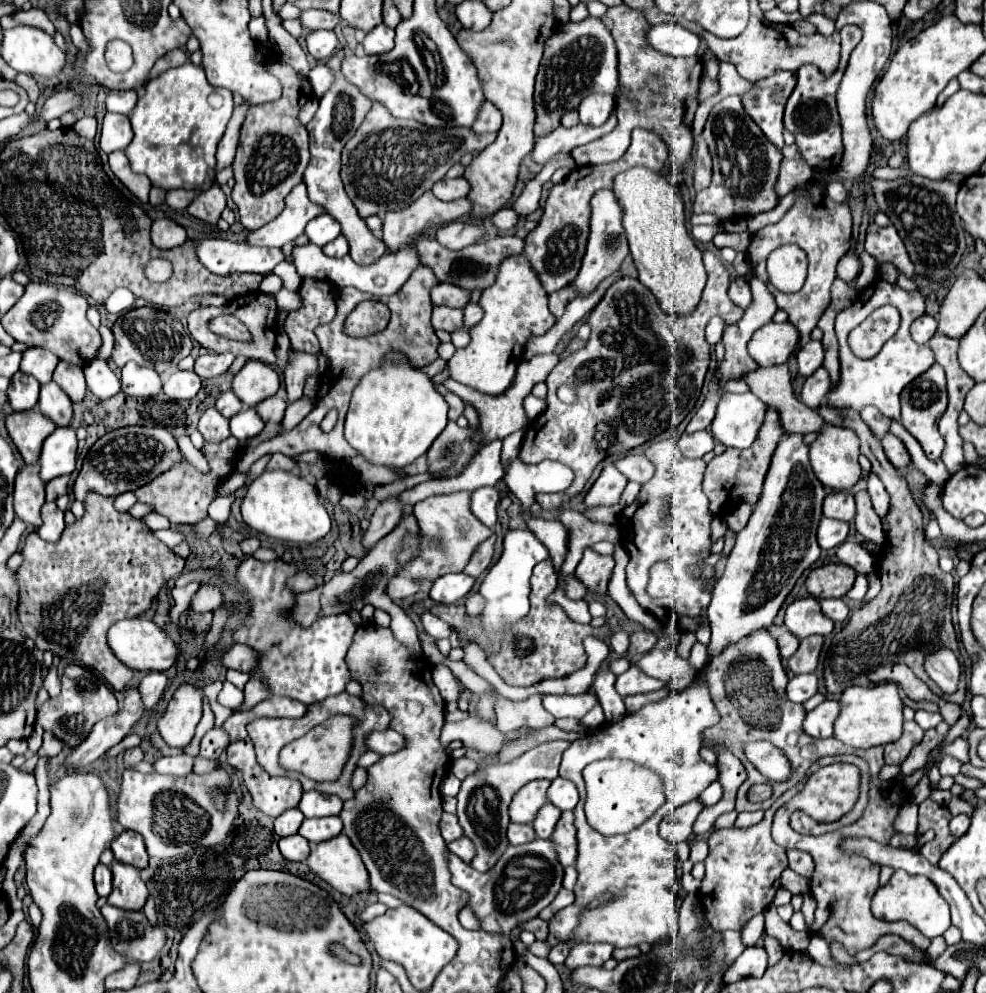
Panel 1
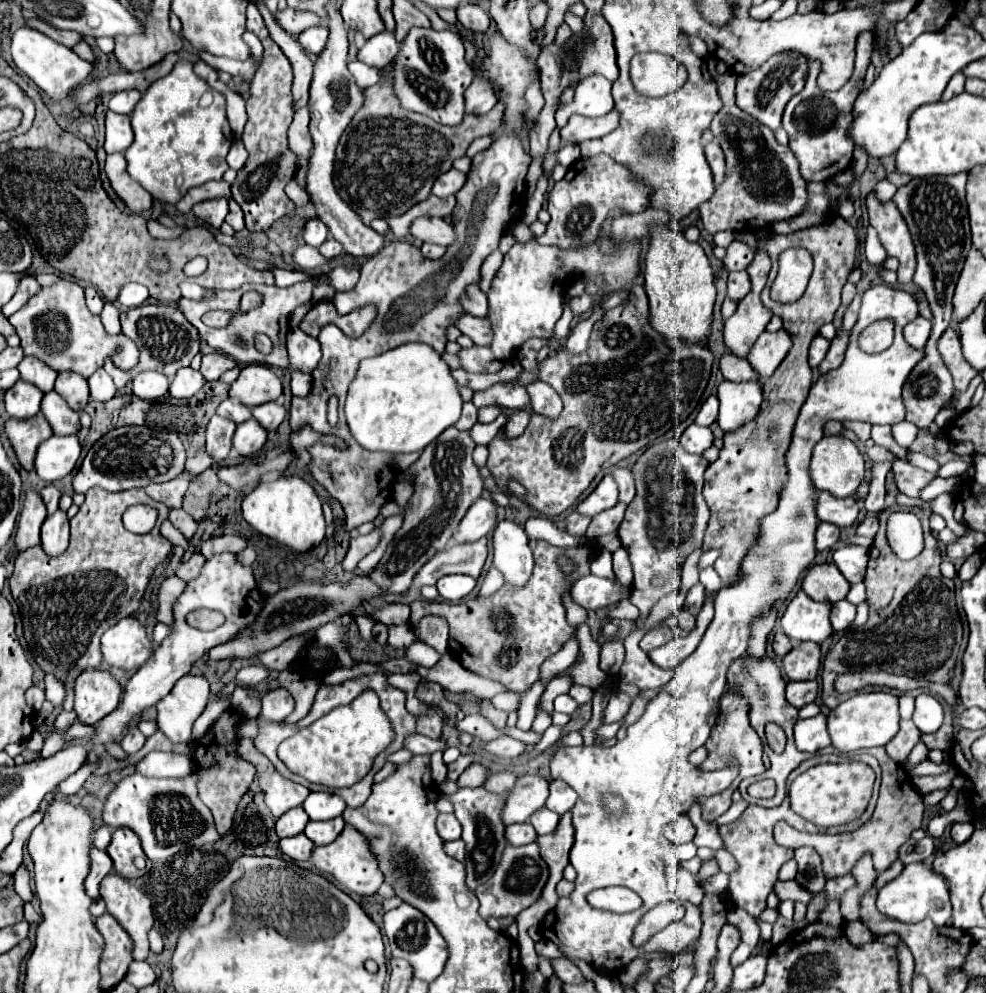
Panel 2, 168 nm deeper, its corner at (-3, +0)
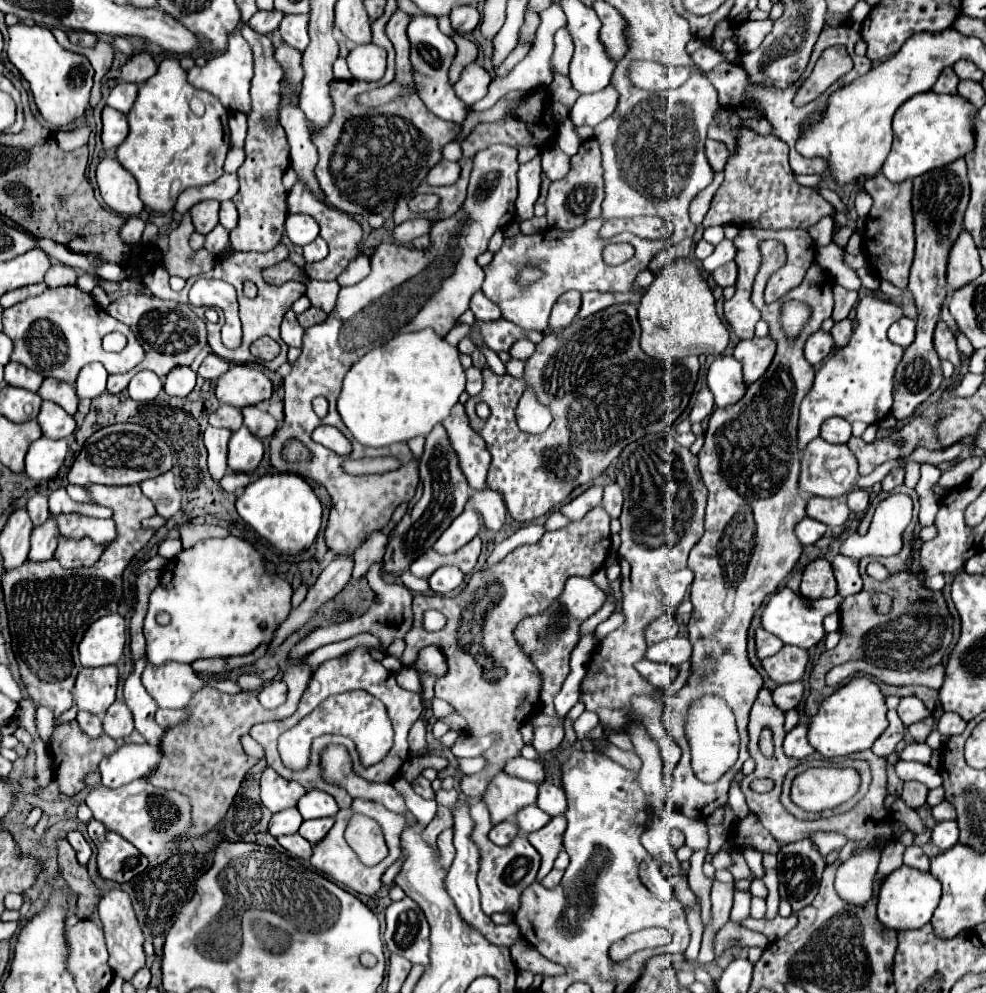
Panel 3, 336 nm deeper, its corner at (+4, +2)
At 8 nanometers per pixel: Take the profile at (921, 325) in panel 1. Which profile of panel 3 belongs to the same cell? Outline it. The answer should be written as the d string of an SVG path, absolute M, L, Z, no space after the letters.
M901 317L899 321L895 321L891 327L889 327L889 341L893 341L895 345L899 347L909 347L915 339L915 321L907 319L907 317Z

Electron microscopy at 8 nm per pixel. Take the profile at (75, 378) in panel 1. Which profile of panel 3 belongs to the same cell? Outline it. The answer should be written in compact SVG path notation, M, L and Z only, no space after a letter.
M47 377L43 381L43 385L39 387L37 395L45 401L53 401L53 403L61 405L69 415L75 415L75 411L77 411L77 401L79 399L77 399L77 393L75 393L73 385L69 385L69 383Z

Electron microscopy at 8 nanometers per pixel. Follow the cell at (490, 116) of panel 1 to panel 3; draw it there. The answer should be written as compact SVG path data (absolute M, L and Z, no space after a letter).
M469 63L459 81L453 85L457 97L465 103L465 105L473 105L477 101L481 101L487 95L487 85L491 83L491 75L477 63Z

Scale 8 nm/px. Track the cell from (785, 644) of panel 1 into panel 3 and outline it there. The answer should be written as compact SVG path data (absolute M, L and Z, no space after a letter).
M759 627L759 629L755 629L755 647L757 647L757 657L765 659L765 657L775 655L783 647L783 643Z

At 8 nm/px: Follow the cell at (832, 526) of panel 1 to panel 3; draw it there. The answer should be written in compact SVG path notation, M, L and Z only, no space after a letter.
M803 517L797 525L795 525L795 533L797 533L797 539L803 543L803 545L813 545L815 541L819 541L827 531L827 525L811 519L811 517Z

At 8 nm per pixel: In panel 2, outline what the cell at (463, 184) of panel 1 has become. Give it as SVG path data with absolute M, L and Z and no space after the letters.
M450 169L436 179L432 193L438 197L450 197L450 195L456 195L464 187L464 183L466 183L466 175L456 169Z

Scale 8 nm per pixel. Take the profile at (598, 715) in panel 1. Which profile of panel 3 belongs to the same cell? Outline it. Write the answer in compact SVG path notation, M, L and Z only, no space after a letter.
M483 801L471 803L471 819L475 821L475 833L471 837L473 837L475 845L479 845L479 855L481 855L479 873L477 873L477 885L481 891L481 909L485 915L493 915L493 913L511 913L513 915L519 909L519 899L521 899L523 889L527 885L531 885L537 877L541 857L539 857L537 849L527 841L527 837L517 835L515 841L509 843L507 847L499 847L499 845L491 843L491 839L487 835L493 828L493 824Z

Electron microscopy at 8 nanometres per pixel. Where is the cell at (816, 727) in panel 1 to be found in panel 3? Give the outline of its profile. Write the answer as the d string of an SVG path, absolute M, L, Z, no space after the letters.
M797 725L787 733L783 741L783 751L787 757L795 757L795 759L805 759L807 755L813 753L811 745L807 743L807 725Z

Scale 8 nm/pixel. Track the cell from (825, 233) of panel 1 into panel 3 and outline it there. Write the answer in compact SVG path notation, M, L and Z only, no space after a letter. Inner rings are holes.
M773 239L761 241L759 251L761 267L755 277L751 301L769 323L769 337L777 341L777 353L765 375L747 387L747 393L739 403L727 409L717 407L713 411L705 431L705 445L697 455L703 483L709 489L709 501L705 513L705 535L693 547L687 565L695 575L691 583L693 613L687 625L689 641L693 645L693 673L681 691L665 699L663 711L665 729L683 751L675 767L675 783L672 783L669 800L679 813L691 819L707 819L715 809L727 803L729 783L749 757L747 719L759 689L763 687L763 679L747 657L747 629L763 599L793 571L803 549L795 537L795 525L801 517L805 517L807 505L797 489L801 461L797 447L797 419L799 405L809 393L815 377L813 365L803 357L803 345L811 333L821 329L821 323L831 317L833 311L833 277L819 265L813 265L807 271L803 285L787 293L783 301L775 301L771 305L763 303L765 285L773 271L777 271L783 263L779 263L779 245L773 247ZM789 299L809 303L813 309L811 321L795 343L783 335L779 325L781 303ZM707 693L721 695L731 705L741 735L737 763L715 783L703 783L693 773L683 729L687 701L695 701Z

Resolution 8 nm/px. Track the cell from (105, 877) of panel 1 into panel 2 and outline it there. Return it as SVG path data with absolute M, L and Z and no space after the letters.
M96 847L92 849L90 857L92 857L92 867L90 867L90 873L86 877L86 893L92 899L98 899L100 897L100 883L102 883L102 879L108 873L112 873L112 859L108 857L106 851L98 851Z

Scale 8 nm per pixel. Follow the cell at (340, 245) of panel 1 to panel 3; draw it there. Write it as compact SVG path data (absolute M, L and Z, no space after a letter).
M317 237L315 241L311 241L309 245L303 247L303 259L305 263L315 263L315 261L321 261L327 257L327 243Z

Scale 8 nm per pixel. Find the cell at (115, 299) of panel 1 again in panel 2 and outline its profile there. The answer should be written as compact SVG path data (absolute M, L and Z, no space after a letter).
M138 283L124 285L122 293L118 295L118 303L128 307L128 309L142 305L146 299L148 299L148 289L144 285L138 285Z

